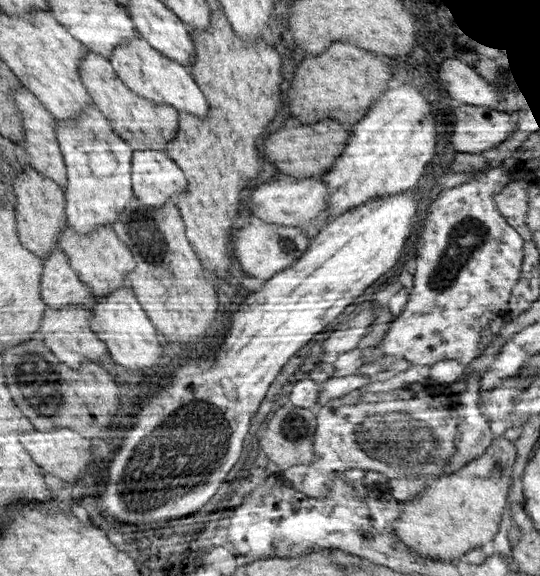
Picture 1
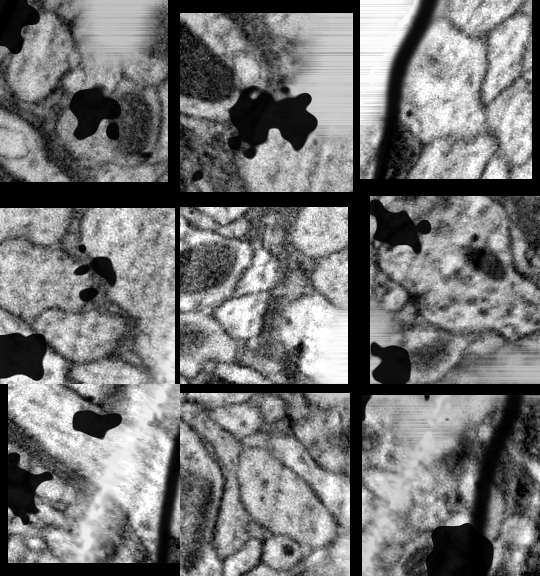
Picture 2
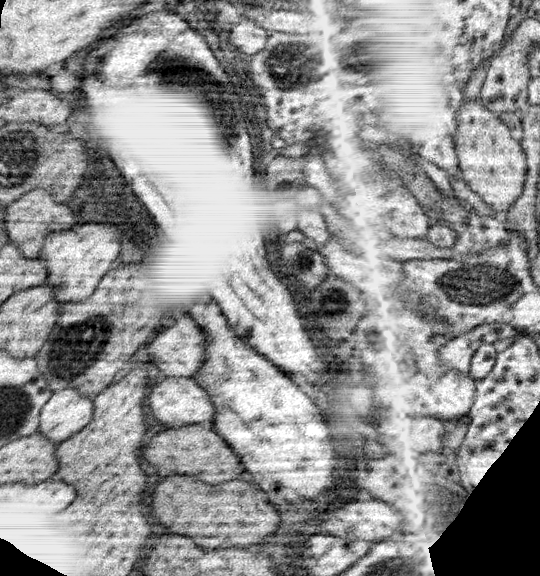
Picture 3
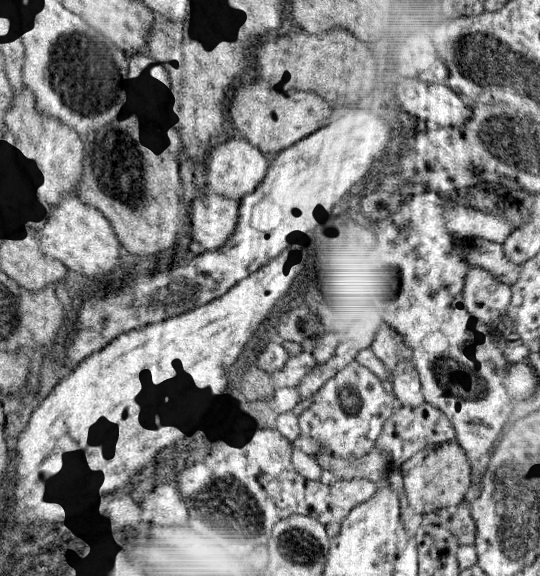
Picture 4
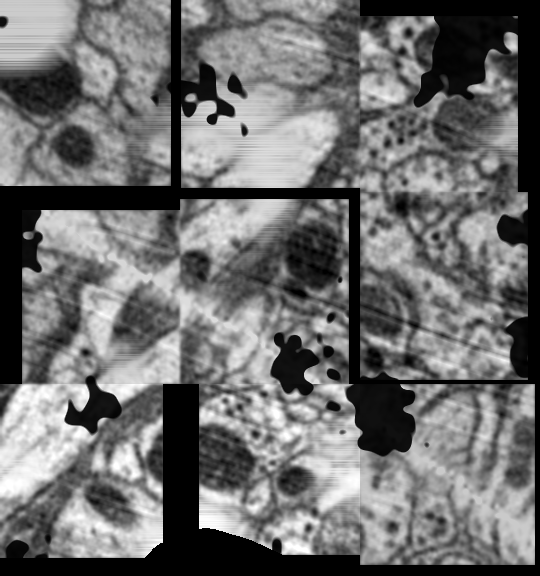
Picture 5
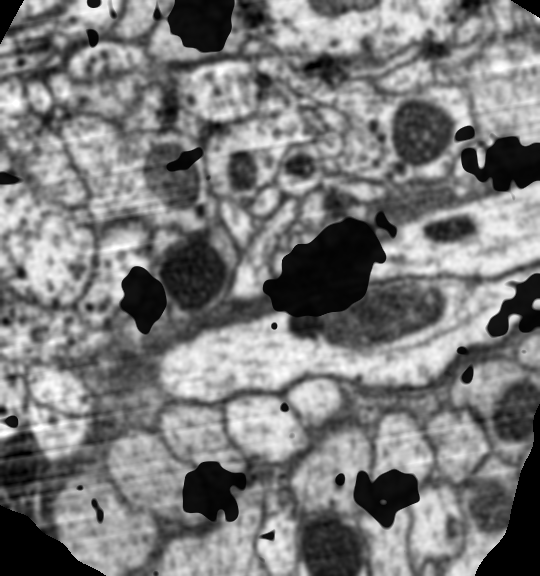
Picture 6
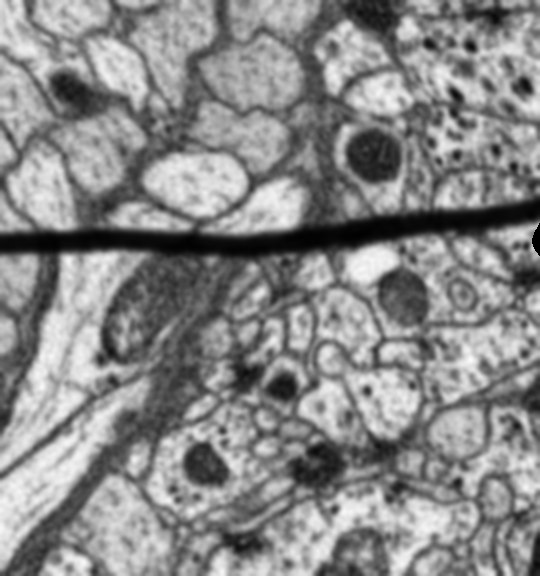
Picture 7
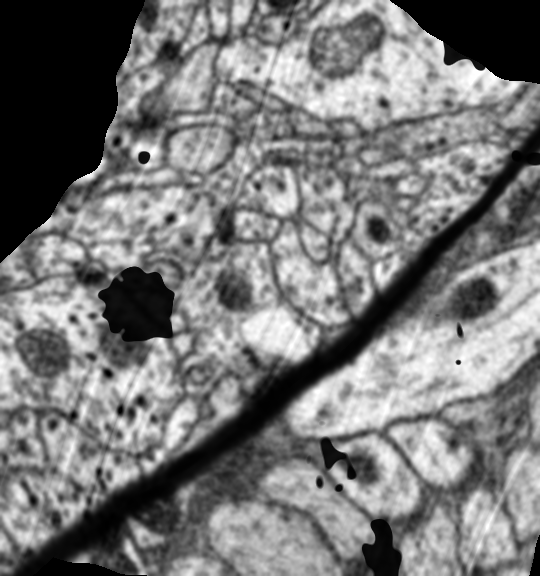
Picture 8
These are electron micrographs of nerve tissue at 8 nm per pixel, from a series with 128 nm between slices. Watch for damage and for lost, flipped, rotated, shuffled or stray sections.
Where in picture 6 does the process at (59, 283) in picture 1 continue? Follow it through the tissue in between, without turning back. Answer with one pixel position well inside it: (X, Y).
(438, 533)

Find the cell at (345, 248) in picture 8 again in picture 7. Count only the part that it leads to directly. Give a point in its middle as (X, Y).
(298, 332)

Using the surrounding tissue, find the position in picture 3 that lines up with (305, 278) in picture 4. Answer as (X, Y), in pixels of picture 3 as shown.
(289, 312)

